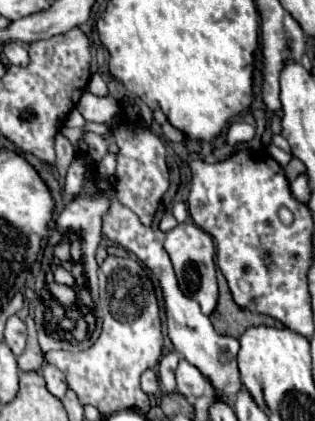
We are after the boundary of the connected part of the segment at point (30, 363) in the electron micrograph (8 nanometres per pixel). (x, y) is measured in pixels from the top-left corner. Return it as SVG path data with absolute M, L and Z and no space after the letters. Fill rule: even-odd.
M30 317L26 319L26 325L28 325L28 345L24 353L18 357L18 367L20 371L38 371L44 363L44 353L40 351L40 345L36 341L36 327Z

